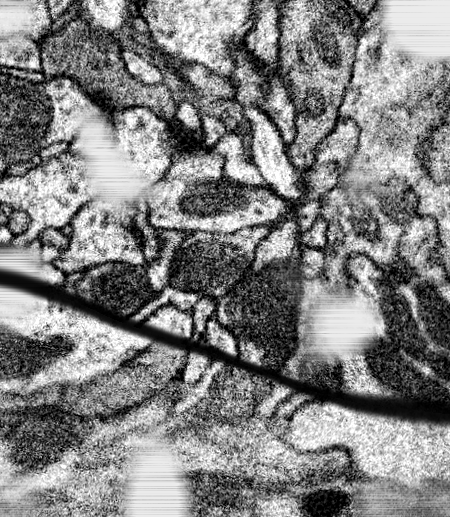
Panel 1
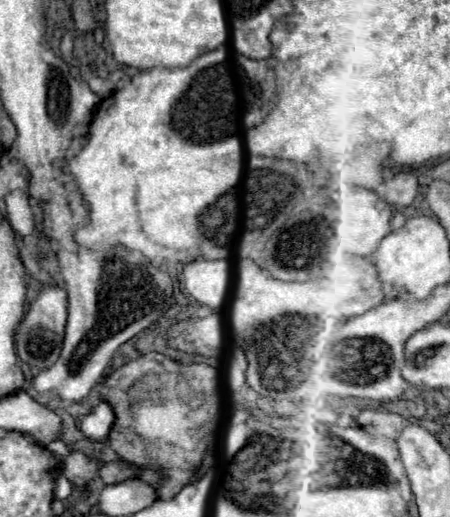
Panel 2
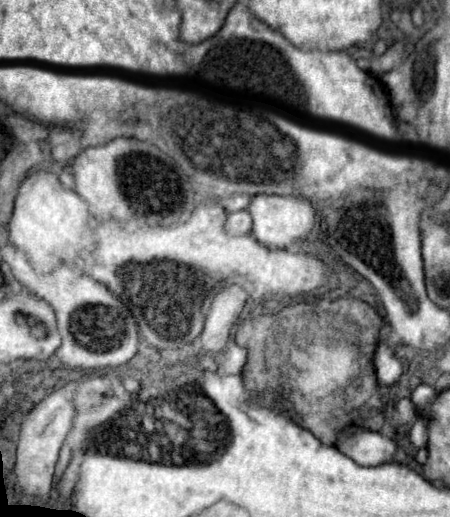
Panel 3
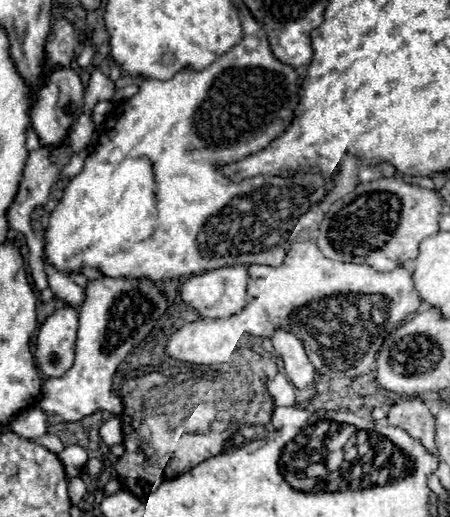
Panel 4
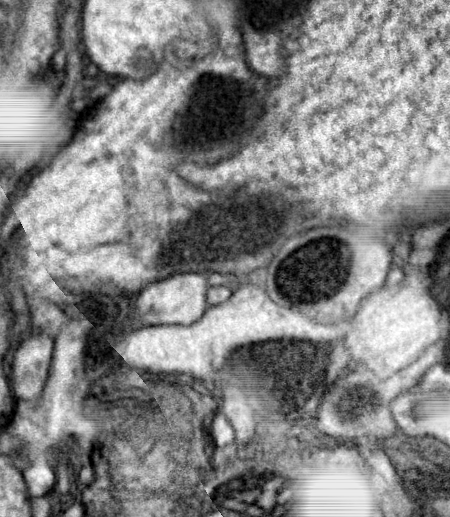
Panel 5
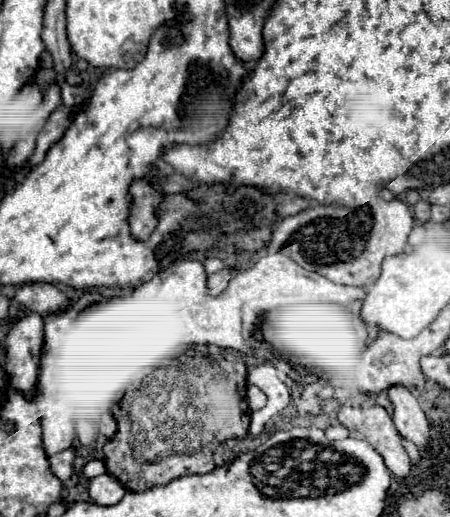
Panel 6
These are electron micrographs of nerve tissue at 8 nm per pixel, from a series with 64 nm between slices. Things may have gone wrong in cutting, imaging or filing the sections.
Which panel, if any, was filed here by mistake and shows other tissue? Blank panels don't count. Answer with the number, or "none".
1

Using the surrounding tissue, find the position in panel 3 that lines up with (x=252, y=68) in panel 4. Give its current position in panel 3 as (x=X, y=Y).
(x=242, y=44)

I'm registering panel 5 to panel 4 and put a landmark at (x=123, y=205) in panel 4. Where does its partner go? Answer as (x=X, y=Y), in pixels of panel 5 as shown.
(x=91, y=205)

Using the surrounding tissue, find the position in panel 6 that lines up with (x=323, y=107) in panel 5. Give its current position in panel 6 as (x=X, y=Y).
(x=313, y=86)

